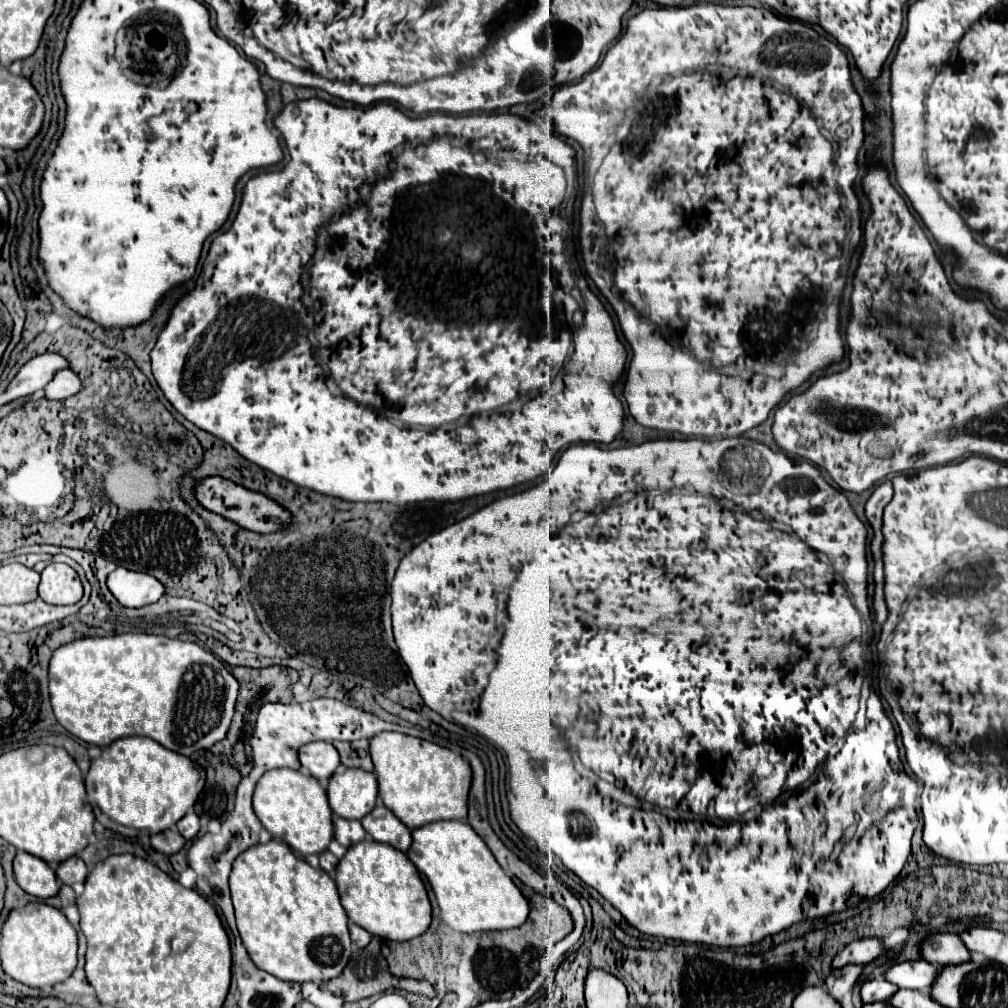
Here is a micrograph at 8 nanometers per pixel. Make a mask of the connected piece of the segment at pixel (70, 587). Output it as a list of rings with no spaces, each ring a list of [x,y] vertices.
[[[51,563],[41,573],[39,597],[51,605],[73,605],[83,597],[83,585],[75,569],[65,563]]]

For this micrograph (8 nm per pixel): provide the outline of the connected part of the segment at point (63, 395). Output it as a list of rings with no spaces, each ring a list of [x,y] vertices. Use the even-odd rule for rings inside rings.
[[[63,369],[53,377],[53,381],[45,387],[45,397],[47,399],[67,399],[71,395],[77,395],[83,389],[83,383],[77,373],[71,369]]]

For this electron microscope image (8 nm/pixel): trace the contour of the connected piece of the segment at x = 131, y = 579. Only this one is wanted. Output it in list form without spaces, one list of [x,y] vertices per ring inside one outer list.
[[[125,567],[115,569],[107,577],[107,587],[123,607],[151,605],[165,595],[165,587],[153,575]]]

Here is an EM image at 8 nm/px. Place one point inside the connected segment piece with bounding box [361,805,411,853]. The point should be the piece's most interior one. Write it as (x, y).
(381, 824)

